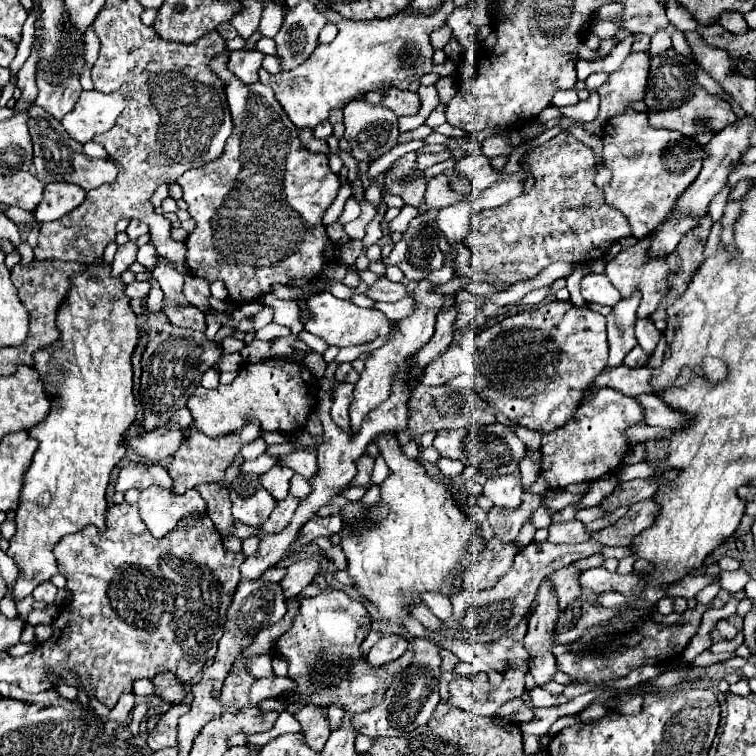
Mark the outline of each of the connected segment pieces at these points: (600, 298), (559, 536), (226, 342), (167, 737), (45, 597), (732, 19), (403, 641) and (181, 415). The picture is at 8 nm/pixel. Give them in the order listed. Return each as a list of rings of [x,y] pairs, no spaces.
[[[605,274],[585,276],[581,282],[581,294],[587,302],[597,302],[597,304],[607,304],[607,306],[615,306],[621,300],[619,290],[611,286]]]
[[[577,520],[565,522],[565,524],[553,524],[549,526],[549,542],[553,544],[577,544],[577,542],[587,542],[589,532],[585,532],[585,526]]]
[[[233,336],[224,338],[222,341],[222,350],[224,352],[222,352],[220,359],[223,359],[228,354],[240,351],[243,347],[245,347],[245,343],[242,340]]]
[[[177,704],[161,714],[155,730],[147,738],[147,744],[151,750],[163,750],[163,748],[175,746],[175,724],[183,712],[187,712],[187,706]]]
[[[43,582],[43,584],[39,584],[39,586],[35,588],[35,592],[31,592],[31,596],[33,596],[35,600],[41,600],[41,602],[45,602],[45,604],[51,604],[51,602],[55,602],[57,588],[55,588],[51,582]]]
[[[737,12],[723,14],[723,16],[719,18],[719,24],[721,24],[725,30],[733,32],[733,34],[743,34],[743,32],[747,32],[747,30],[749,30],[747,22],[745,22],[745,20],[743,20],[743,16],[741,16],[741,14],[737,14]]]
[[[391,634],[391,636],[385,636],[381,638],[367,654],[367,660],[373,664],[373,666],[383,666],[395,658],[399,658],[405,650],[409,648],[409,642],[405,636],[399,636],[399,634]]]
[[[183,407],[172,416],[169,423],[176,424],[182,428],[187,428],[193,423],[190,410],[187,407]]]

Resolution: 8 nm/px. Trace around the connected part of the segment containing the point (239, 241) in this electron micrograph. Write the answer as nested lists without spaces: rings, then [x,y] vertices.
[[[217,54],[209,62],[209,68],[225,82],[227,104],[233,118],[233,134],[227,138],[225,150],[217,160],[201,168],[187,170],[177,180],[183,188],[187,212],[197,222],[195,230],[185,240],[187,266],[191,274],[209,282],[221,280],[229,290],[229,300],[233,304],[245,304],[271,292],[273,284],[285,284],[287,280],[305,276],[317,278],[323,272],[328,263],[323,258],[327,232],[321,218],[337,198],[339,178],[331,172],[325,154],[305,150],[297,136],[297,128],[291,124],[291,120],[287,120],[287,114],[279,102],[273,100],[271,88],[263,84],[239,84],[239,80],[235,80],[235,76],[231,76],[227,70],[227,54]]]

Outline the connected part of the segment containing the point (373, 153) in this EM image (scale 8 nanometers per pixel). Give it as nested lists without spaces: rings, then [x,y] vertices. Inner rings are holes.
[[[367,100],[349,102],[343,108],[343,124],[353,156],[361,162],[377,160],[397,144],[397,116],[389,108]]]

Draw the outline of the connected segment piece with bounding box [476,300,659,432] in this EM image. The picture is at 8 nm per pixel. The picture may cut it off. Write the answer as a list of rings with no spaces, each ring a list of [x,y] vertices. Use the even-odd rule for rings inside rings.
[[[553,300],[553,302],[541,304],[535,310],[525,310],[515,316],[507,316],[503,322],[481,330],[477,334],[477,344],[483,344],[483,354],[489,358],[487,362],[491,362],[491,368],[489,368],[489,374],[483,376],[485,386],[482,389],[476,388],[476,396],[487,400],[497,412],[505,414],[511,422],[525,426],[529,430],[541,430],[541,432],[551,432],[551,430],[563,426],[567,420],[571,420],[583,400],[585,390],[587,390],[587,394],[595,392],[597,388],[613,388],[613,390],[623,392],[625,396],[653,394],[649,380],[653,374],[659,372],[659,368],[645,368],[645,366],[627,368],[625,364],[621,364],[617,368],[605,368],[607,354],[609,354],[605,316],[591,312],[585,306],[577,308],[569,300],[565,300],[565,302]]]

